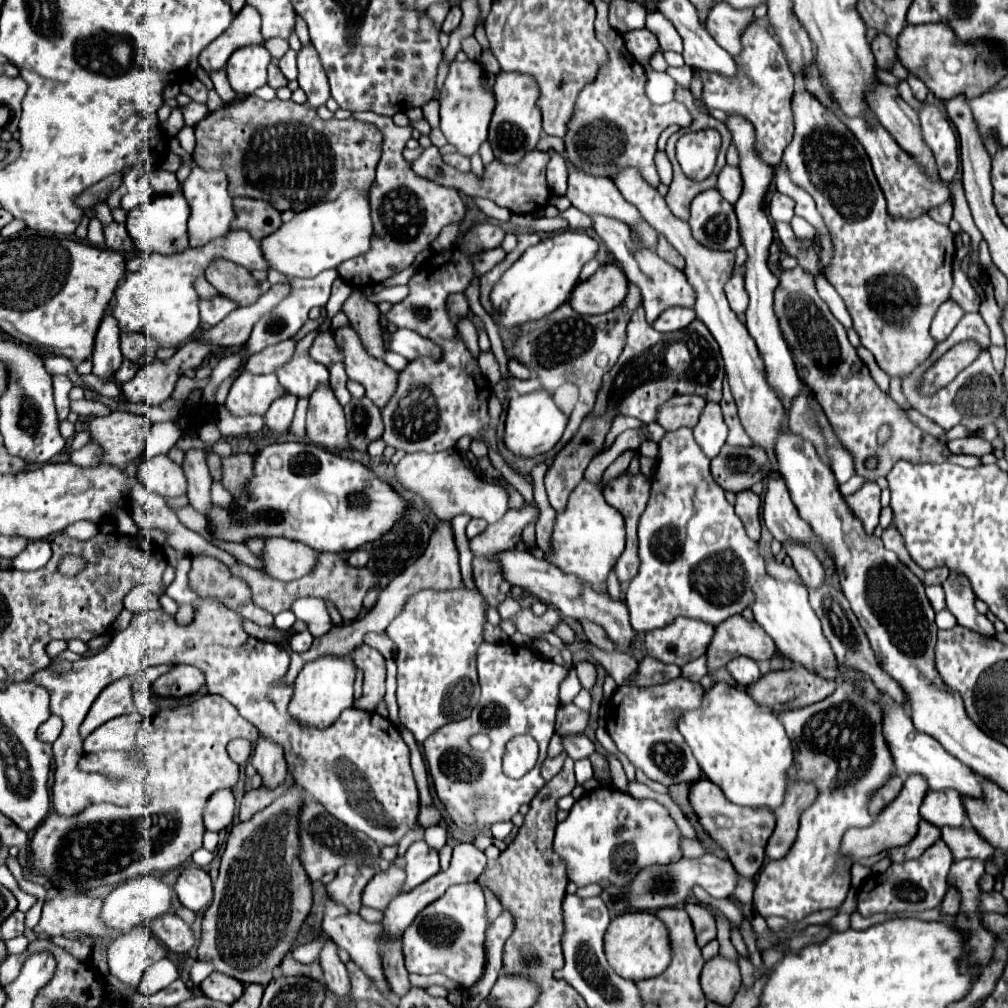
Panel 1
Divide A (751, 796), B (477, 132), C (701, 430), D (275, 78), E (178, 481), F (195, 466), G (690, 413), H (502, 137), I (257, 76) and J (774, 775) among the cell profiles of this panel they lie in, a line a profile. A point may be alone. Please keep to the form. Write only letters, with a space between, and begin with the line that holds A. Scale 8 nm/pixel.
A J
B
C
D
E
F
G
H
I

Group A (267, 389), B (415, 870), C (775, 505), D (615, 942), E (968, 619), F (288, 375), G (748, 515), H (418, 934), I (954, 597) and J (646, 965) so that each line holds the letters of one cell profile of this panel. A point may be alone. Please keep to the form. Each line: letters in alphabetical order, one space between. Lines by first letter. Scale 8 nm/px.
A
B
C
D J
E I
F
G
H

